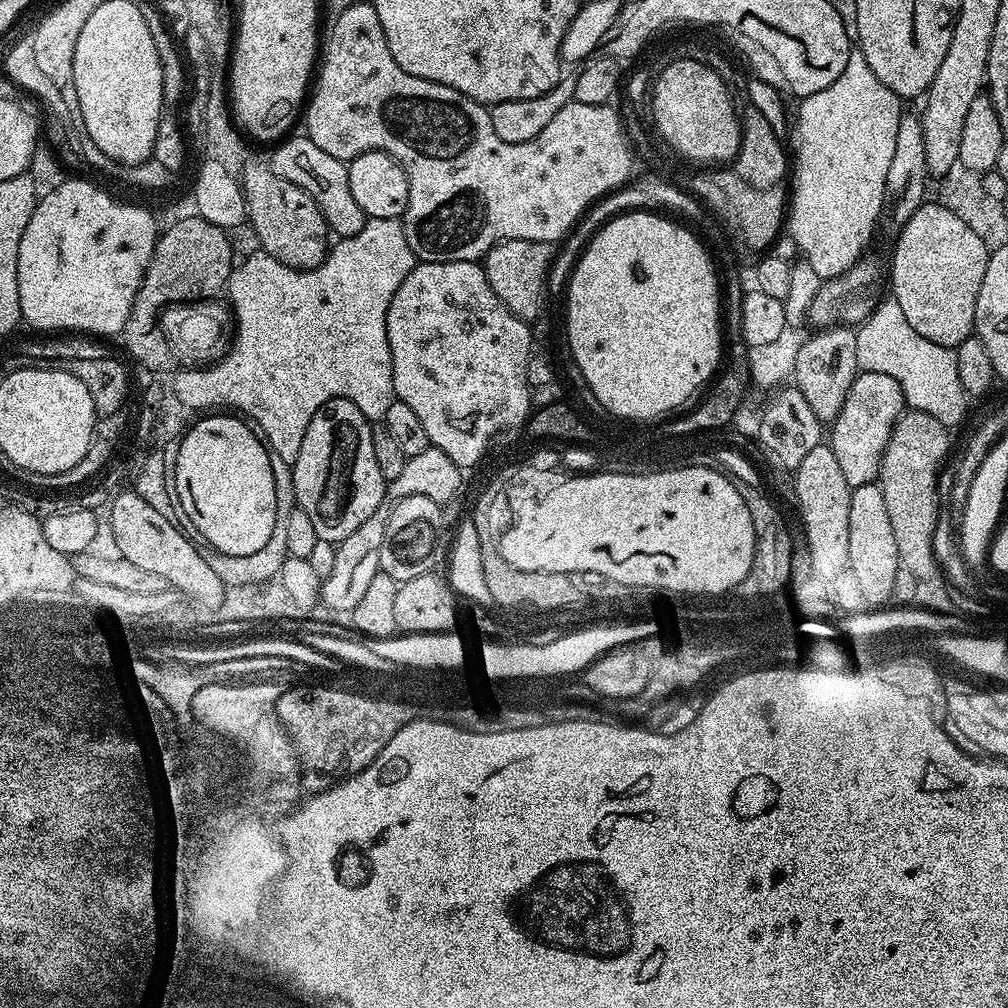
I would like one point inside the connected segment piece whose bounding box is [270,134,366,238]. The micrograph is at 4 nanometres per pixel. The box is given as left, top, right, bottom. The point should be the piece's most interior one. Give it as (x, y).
(324, 177)

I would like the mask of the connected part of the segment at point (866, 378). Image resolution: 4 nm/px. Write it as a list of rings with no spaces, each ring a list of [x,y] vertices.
[[[861,371],[854,378],[850,394],[846,394],[846,402],[838,418],[830,424],[830,443],[834,458],[838,458],[838,467],[842,469],[849,488],[866,486],[879,477],[880,459],[890,442],[896,420],[905,408],[902,386],[898,386],[898,382],[890,378],[890,374]]]

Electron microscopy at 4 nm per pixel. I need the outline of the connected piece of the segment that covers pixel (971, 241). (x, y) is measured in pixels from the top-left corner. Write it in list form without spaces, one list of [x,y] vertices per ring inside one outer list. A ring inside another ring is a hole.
[[[925,202],[905,222],[899,225],[900,237],[896,240],[896,249],[892,252],[892,292],[891,299],[902,306],[902,314],[906,314],[906,322],[922,334],[930,342],[938,342],[938,346],[955,348],[974,332],[974,302],[978,302],[978,286],[982,286],[982,274],[986,274],[986,262],[990,250],[958,218],[958,214],[950,214],[946,206],[939,202]]]

